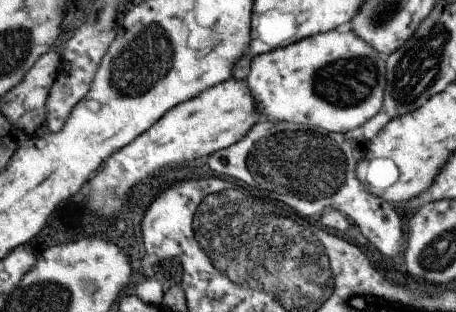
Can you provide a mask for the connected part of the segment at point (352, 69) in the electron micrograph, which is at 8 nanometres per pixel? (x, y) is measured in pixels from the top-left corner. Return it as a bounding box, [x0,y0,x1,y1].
[243,29,388,134]

